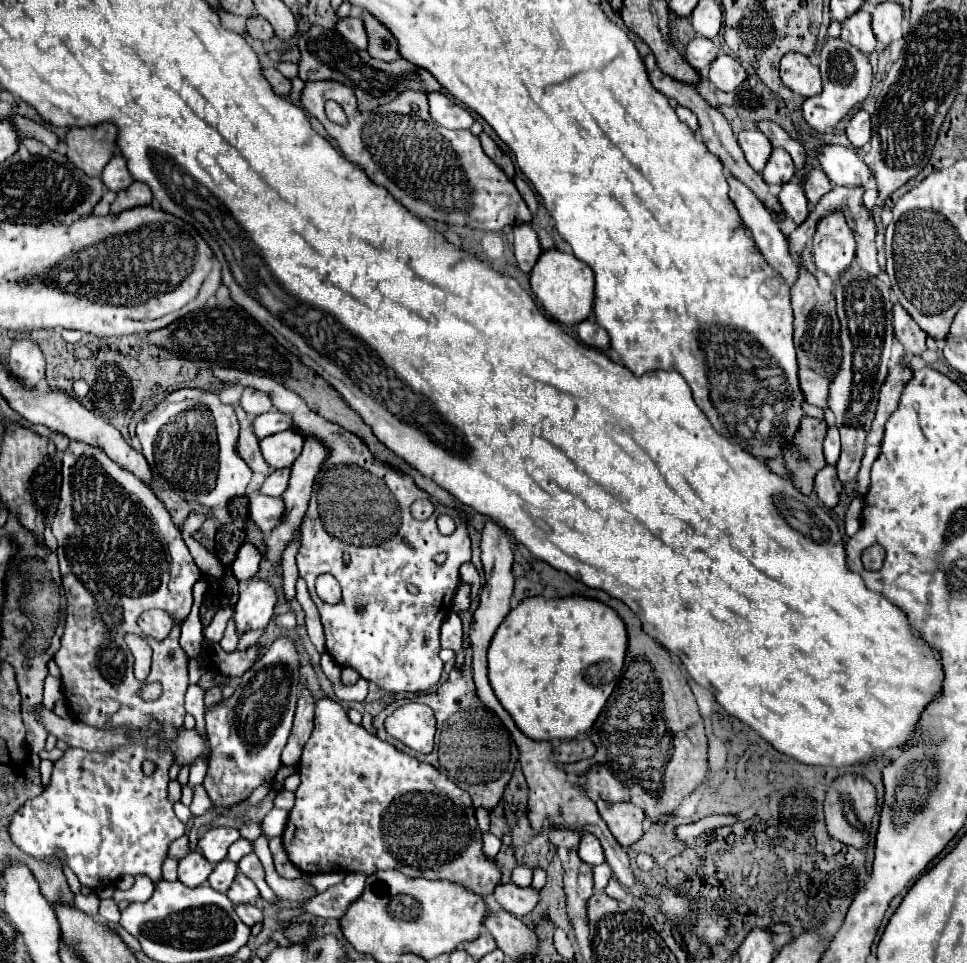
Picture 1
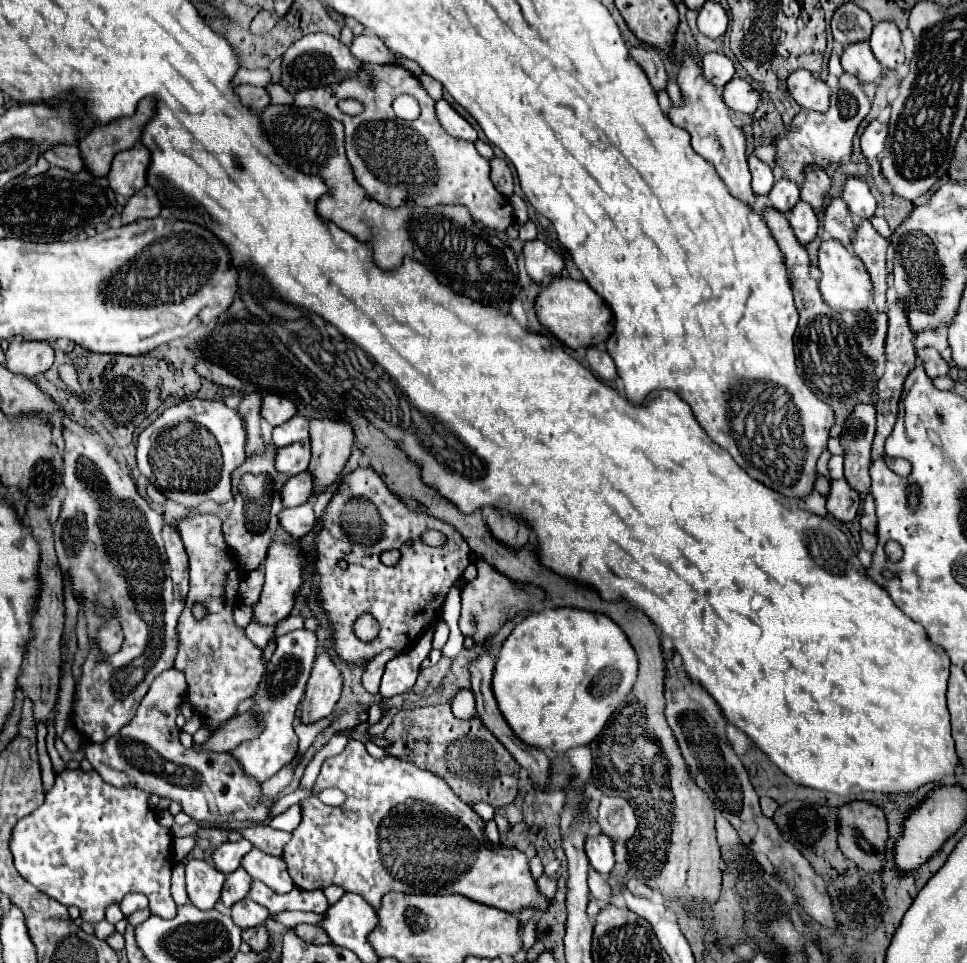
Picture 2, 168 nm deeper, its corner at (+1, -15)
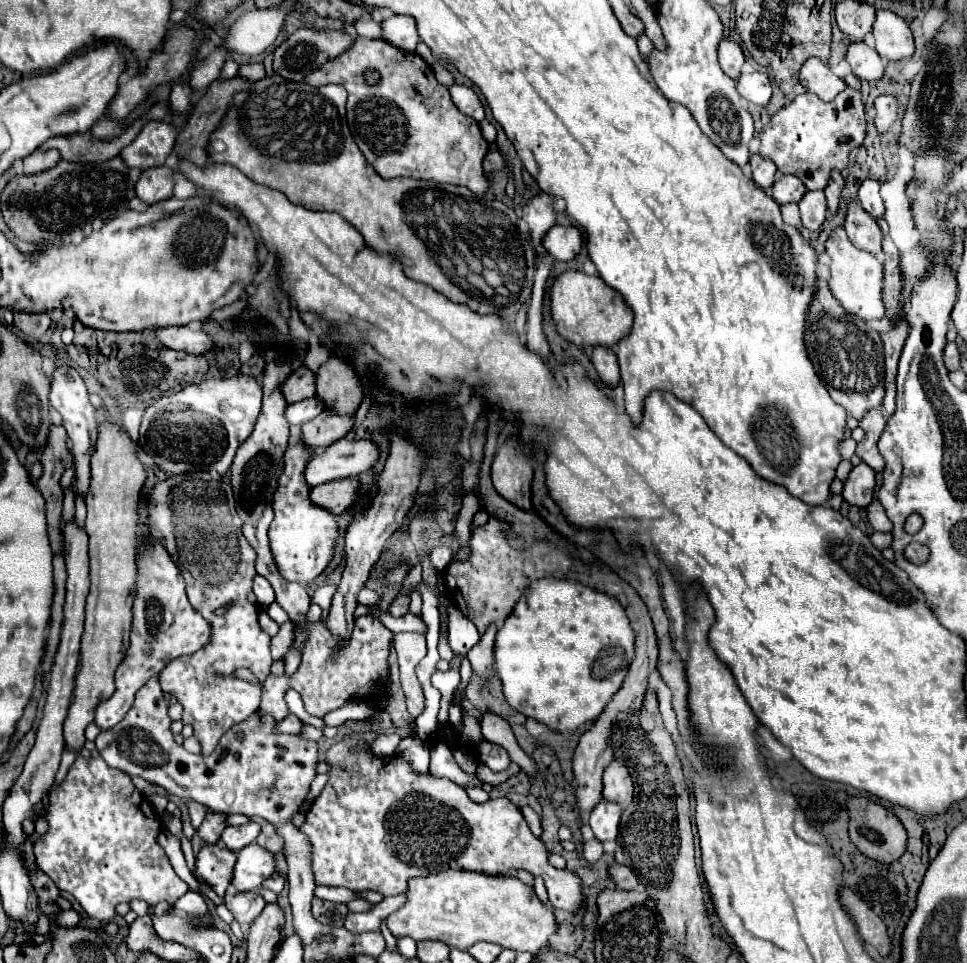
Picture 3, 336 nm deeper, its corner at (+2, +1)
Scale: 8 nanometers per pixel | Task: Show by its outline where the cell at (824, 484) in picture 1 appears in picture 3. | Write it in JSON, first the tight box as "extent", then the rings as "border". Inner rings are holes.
{"extent":[844,464,876,506],"border":[[[858,464],[852,472],[850,478],[844,482],[844,500],[854,506],[868,506],[872,502],[876,486],[876,472],[868,464]]]}

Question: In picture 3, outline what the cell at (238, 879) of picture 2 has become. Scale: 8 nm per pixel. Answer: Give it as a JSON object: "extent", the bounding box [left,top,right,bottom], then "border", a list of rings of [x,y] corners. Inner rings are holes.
{"extent":[234,842,276,892],"border":[[[256,842],[238,852],[238,864],[234,868],[234,888],[248,892],[260,888],[260,884],[276,872],[276,858]]]}

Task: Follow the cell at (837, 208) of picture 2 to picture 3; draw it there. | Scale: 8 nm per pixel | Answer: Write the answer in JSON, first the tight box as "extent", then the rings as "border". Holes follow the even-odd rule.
{"extent":[844,202,882,256],"border":[[[858,202],[848,204],[844,228],[856,248],[866,250],[874,256],[878,256],[882,252],[882,232],[878,228],[876,220],[870,214],[866,214],[866,210]]]}

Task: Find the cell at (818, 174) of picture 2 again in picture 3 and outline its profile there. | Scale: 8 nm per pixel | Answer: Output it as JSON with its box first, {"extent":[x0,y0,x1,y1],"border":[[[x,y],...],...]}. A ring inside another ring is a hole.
{"extent":[824,172,846,214],"border":[[[834,172],[830,184],[828,184],[826,190],[824,190],[826,200],[828,200],[828,210],[830,210],[830,214],[838,214],[838,204],[840,204],[840,194],[842,194],[844,184],[846,184],[846,180],[842,178],[842,174]]]}

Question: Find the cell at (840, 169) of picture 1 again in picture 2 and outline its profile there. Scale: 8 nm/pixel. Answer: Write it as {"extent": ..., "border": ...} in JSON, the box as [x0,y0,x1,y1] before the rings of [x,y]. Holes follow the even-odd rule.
{"extent":[841,178,877,218],"border":[[[847,178],[843,184],[841,198],[847,202],[849,210],[855,214],[855,218],[871,218],[875,214],[877,202],[869,192],[869,186],[859,178]]]}

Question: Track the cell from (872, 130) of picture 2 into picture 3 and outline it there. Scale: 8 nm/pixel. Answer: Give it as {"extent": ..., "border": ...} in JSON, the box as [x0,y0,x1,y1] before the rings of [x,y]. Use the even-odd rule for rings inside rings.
{"extent":[874,94,900,132],"border":[[[882,94],[882,96],[878,96],[876,102],[874,102],[874,108],[876,108],[876,118],[874,118],[874,122],[876,122],[878,132],[886,132],[886,130],[896,122],[896,118],[898,118],[898,108],[900,108],[900,104],[898,104],[896,96],[892,96],[892,94]]]}

